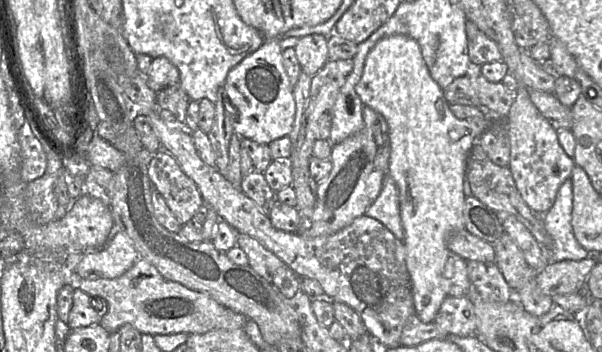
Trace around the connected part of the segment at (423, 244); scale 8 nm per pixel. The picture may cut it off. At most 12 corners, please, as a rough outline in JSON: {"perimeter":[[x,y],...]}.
{"perimeter":[[402,34],[368,53],[355,91],[389,126],[415,314],[447,297],[473,145]]}

